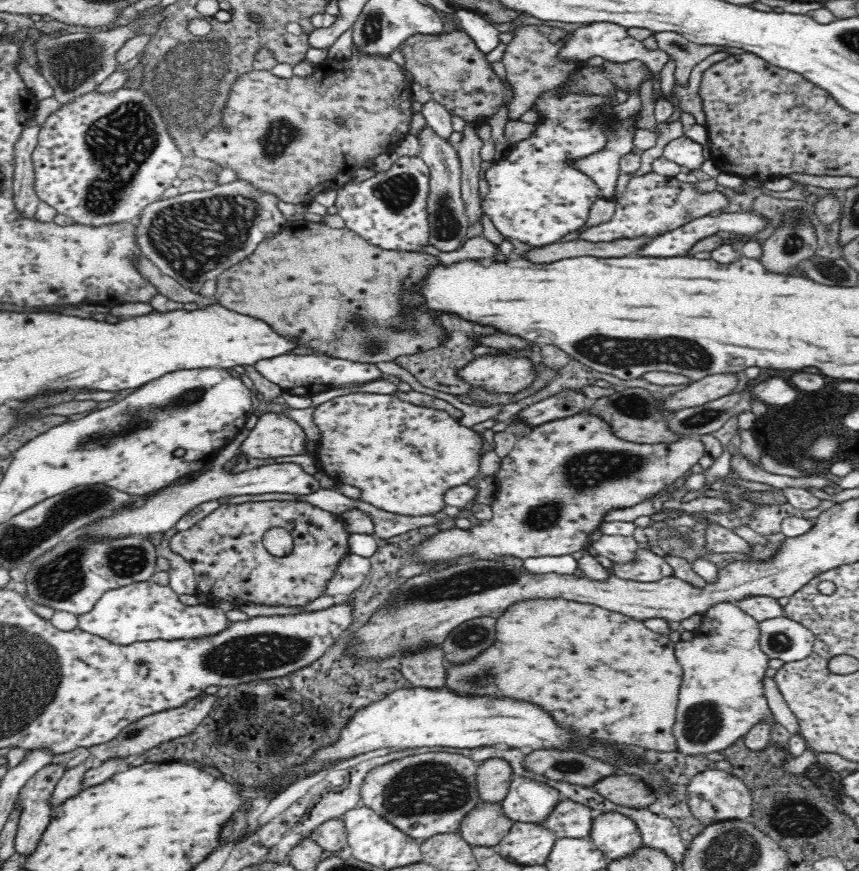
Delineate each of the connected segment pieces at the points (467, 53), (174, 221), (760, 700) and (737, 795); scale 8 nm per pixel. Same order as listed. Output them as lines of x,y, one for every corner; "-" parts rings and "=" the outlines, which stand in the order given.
446,30
442,35
413,35
402,46
406,69
414,76
415,82
428,90
431,98
443,104
451,115
465,121
488,120
502,105
508,106
512,98
510,84
503,84
486,62
486,56
476,47
474,40
464,31
=
246,179
217,184
212,190
179,193
171,198
144,207
140,222
135,226
135,239
141,254
148,257
164,274
177,280
181,286
198,292
206,280
216,280
226,268
242,263
256,250
258,243
282,230
286,216
278,209
276,193
256,189
=
716,603
703,614
701,626
694,632
693,640
675,643
675,655
682,665
683,674
678,692
676,724
672,733
678,741
678,751
683,755
695,757
709,752
720,752
732,746
756,723
768,721
771,726
776,722
762,684
764,671
769,667
769,658
759,645
759,626
754,617
746,614
736,603
=
708,770
692,776
687,786
687,803
691,813
706,826
725,820
751,822
752,801
750,789
743,780
722,770

